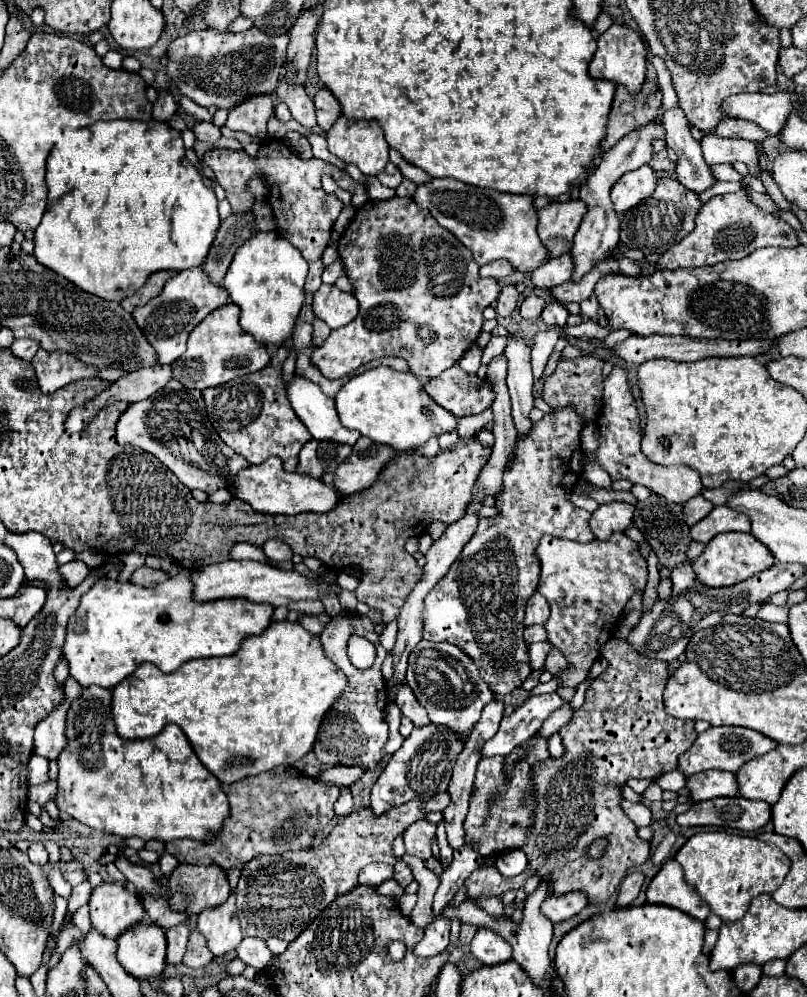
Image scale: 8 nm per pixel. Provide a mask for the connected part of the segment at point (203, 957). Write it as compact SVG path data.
M192 929L190 941L188 941L188 951L184 955L184 965L198 969L198 967L206 967L212 959L214 959L214 955L210 955L210 949L206 947L206 939L200 935L198 929Z

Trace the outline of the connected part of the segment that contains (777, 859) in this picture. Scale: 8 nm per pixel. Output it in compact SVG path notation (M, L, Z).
M726 831L696 833L684 843L674 859L682 865L684 879L696 887L698 895L722 921L742 919L748 903L756 895L778 889L790 869L788 857L778 847L768 845L756 837L744 837Z

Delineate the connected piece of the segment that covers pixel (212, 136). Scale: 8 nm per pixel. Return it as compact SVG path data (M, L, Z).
M196 121L194 127L192 127L192 131L194 131L194 135L196 135L198 141L208 141L208 143L220 139L220 135L222 135L220 129L214 123L206 123L206 121Z

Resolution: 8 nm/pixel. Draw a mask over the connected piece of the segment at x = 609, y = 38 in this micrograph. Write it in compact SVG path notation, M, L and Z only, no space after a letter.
M612 25L606 33L598 37L598 49L588 71L590 71L590 77L594 79L608 79L608 81L626 85L630 93L638 93L646 77L646 49L644 49L642 37L634 29Z

